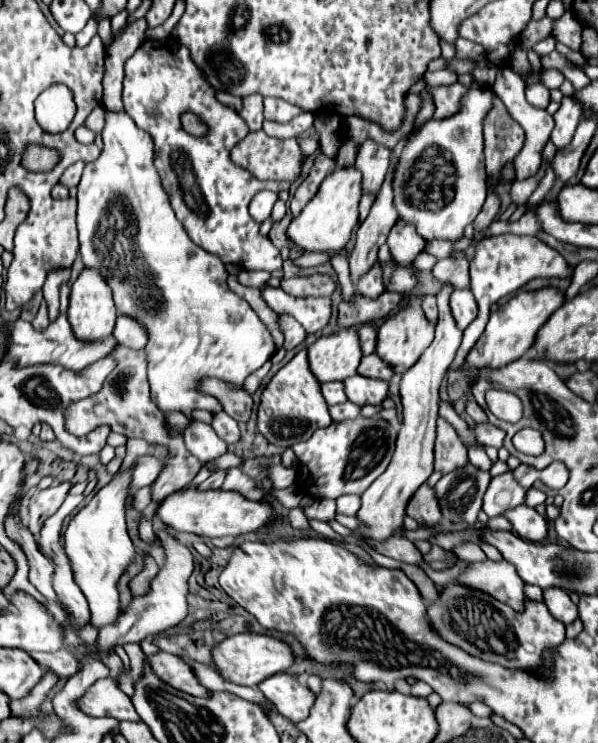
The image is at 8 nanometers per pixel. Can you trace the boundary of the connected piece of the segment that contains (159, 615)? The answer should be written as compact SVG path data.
M164 529L158 531L158 537L164 545L166 551L166 559L164 559L164 567L160 569L160 573L154 577L154 581L150 583L152 591L146 597L136 597L130 607L126 609L126 613L120 615L120 619L112 625L106 625L100 629L100 649L114 649L114 645L126 645L126 643L140 643L146 637L158 635L162 631L166 631L168 627L178 625L186 613L188 613L188 605L186 605L186 593L188 593L188 577L192 573L192 555L188 551L188 547L180 545L172 535L168 535Z

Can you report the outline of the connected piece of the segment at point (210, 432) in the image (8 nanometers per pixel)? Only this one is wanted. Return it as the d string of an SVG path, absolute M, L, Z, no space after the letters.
M192 421L184 431L186 449L200 461L208 463L226 453L226 443L214 433L214 429L202 421Z

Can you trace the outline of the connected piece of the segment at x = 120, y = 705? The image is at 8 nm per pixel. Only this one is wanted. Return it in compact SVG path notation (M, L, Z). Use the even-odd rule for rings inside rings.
M110 677L98 679L78 701L80 709L94 717L114 717L118 721L140 721L130 697L124 697Z

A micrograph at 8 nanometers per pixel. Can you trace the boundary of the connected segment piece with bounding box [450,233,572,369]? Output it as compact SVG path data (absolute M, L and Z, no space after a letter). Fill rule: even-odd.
M504 233L504 235L496 235L496 237L488 237L488 239L480 241L476 245L474 259L470 261L470 291L476 297L480 313L478 313L476 321L472 321L464 329L460 349L456 351L456 357L450 365L450 369L460 369L464 365L466 355L470 353L470 349L474 347L478 337L484 333L484 327L490 317L490 305L496 303L498 299L506 297L508 293L518 291L522 285L526 285L534 277L570 277L570 275L572 275L572 269L568 267L564 257L556 249L538 241L536 237L520 237L520 235Z

